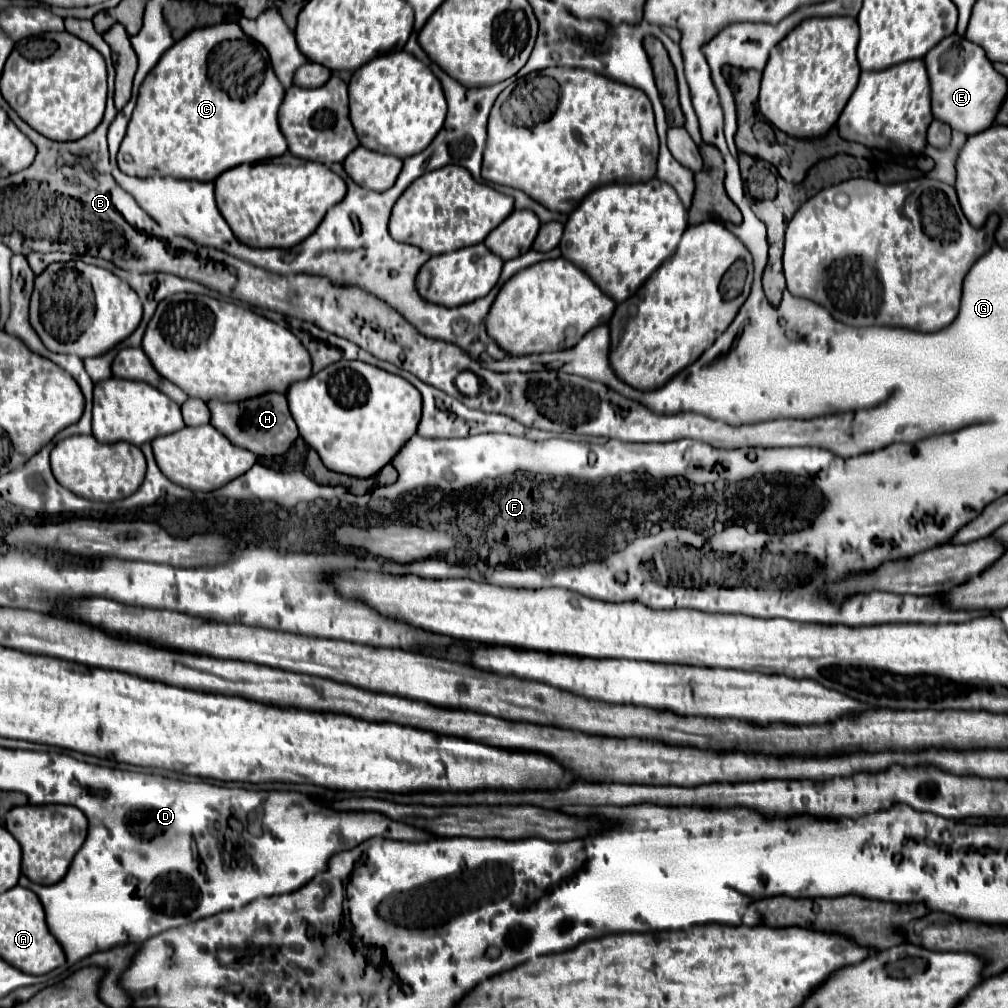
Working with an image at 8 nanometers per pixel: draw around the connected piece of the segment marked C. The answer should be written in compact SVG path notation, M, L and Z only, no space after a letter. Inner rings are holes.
M239 24L197 28L171 46L141 84L137 106L117 154L117 166L127 176L173 176L183 180L213 182L221 172L243 162L261 162L287 152L287 142L277 124L277 110L285 90L275 78L267 50L247 38Z

